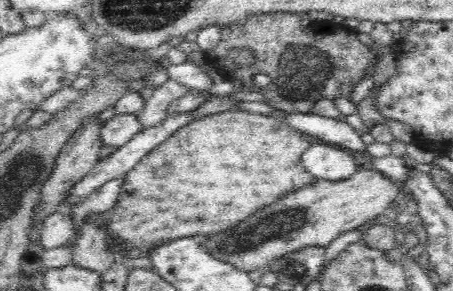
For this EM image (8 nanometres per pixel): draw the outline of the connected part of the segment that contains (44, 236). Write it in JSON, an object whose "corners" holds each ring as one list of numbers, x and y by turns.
{"corners":[[64,209,55,211,40,226,38,242,44,249,63,246,74,234,72,217]]}

